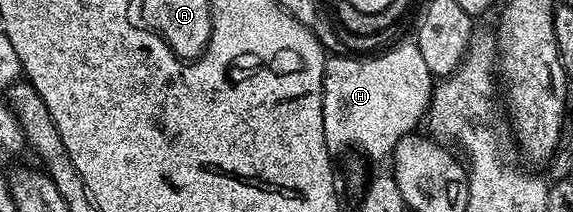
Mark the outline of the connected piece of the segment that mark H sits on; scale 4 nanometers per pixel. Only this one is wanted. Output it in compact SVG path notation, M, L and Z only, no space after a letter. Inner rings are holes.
M401 43L392 49L377 52L375 55L328 55L324 59L324 134L328 152L339 155L343 149L353 145L361 149L372 161L391 158L396 145L403 137L409 136L416 124L425 120L428 105L432 101L434 78L422 51L414 43Z

